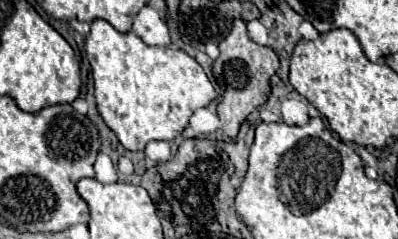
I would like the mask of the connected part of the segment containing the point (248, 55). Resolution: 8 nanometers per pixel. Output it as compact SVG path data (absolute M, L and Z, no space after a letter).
M236 19L232 23L230 35L220 43L220 57L214 63L216 83L222 87L222 101L218 105L218 117L222 121L222 131L228 137L236 137L240 125L246 117L266 103L270 95L270 77L278 69L278 55L270 47L262 47L248 37L246 23Z

